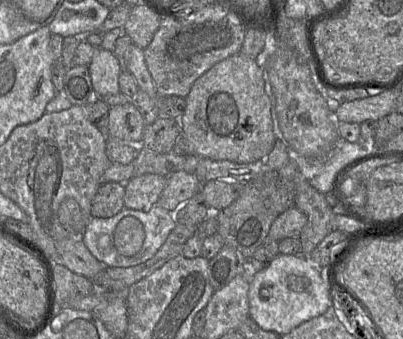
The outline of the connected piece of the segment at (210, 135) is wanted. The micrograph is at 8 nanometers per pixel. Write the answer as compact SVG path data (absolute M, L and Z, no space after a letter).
M238 52L216 63L193 83L185 100L185 112L179 119L181 135L191 142L194 154L213 160L252 163L272 151L277 137L271 117L271 101L265 92L265 71L255 59Z

